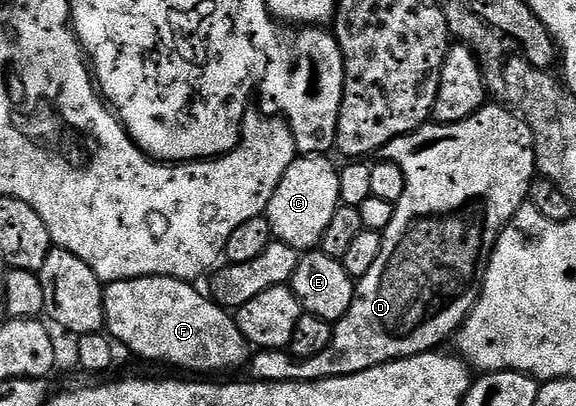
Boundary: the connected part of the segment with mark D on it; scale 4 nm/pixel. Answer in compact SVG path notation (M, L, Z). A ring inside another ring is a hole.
M498 102L487 103L479 112L474 112L468 118L460 122L451 124L439 124L437 122L427 122L415 132L409 132L407 136L398 136L392 142L388 142L381 150L381 159L390 160L400 166L406 175L406 198L404 209L406 208L406 224L395 222L386 227L382 233L382 253L380 258L376 258L376 263L372 265L372 270L364 274L364 278L357 281L354 289L354 301L344 314L342 320L333 325L334 337L330 340L330 345L316 358L297 361L286 350L258 350L253 353L248 364L248 372L251 372L255 381L271 384L272 382L292 382L300 380L303 382L313 382L315 380L327 380L337 376L351 376L357 372L363 372L369 368L375 368L377 364L386 364L389 360L403 360L406 356L415 356L421 352L433 352L446 339L453 337L462 324L470 316L470 312L476 306L476 302L482 296L482 280L486 276L486 267L490 264L490 255L494 252L494 247L498 241L498 235L506 229L506 224L520 210L520 206L527 203L530 195L530 184L536 179L536 161L534 159L534 135L529 124L517 111L503 106ZM437 212L446 212L438 220Z

